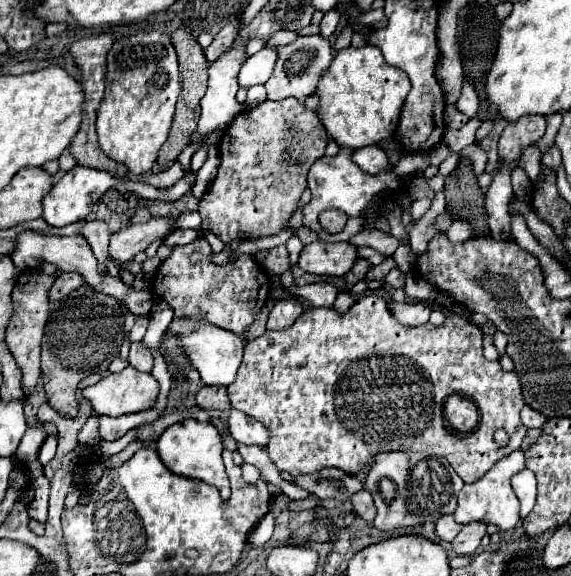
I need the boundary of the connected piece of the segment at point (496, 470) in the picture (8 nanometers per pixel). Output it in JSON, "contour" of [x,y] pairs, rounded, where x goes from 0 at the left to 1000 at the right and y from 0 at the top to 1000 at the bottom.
{"contour":[[[902,781],[891,792],[877,795],[842,833],[828,840],[814,840],[800,861],[800,885],[793,892],[797,906],[811,913],[821,906],[846,906],[846,910],[863,910],[874,920],[898,920],[902,910],[912,903],[912,896],[909,896],[909,868],[891,833],[898,823],[912,819],[916,813],[919,813],[919,792],[912,781]]]}

